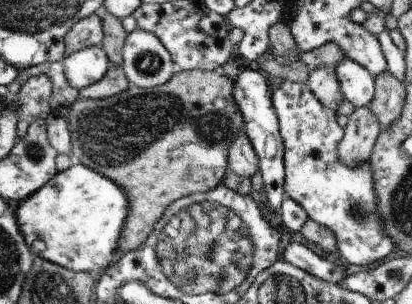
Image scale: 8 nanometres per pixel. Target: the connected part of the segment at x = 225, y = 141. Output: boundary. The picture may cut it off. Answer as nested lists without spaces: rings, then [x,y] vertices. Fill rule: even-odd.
[[[110,65],[102,80],[82,88],[79,99],[64,113],[69,122],[72,138],[72,154],[75,163],[85,165],[122,186],[130,197],[130,214],[122,232],[119,253],[141,247],[154,232],[163,213],[175,201],[183,197],[209,192],[225,180],[229,168],[229,150],[245,129],[245,119],[235,102],[233,80],[219,75],[217,70],[192,71],[177,70],[164,85],[150,89],[140,89],[128,83],[122,65]],[[217,89],[219,99],[223,99],[221,115],[217,113]]]

